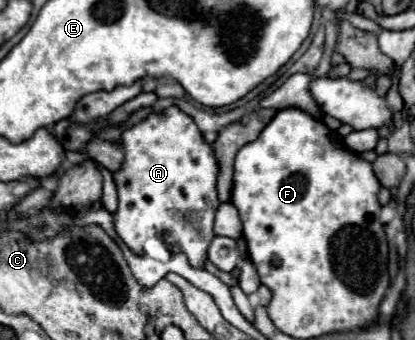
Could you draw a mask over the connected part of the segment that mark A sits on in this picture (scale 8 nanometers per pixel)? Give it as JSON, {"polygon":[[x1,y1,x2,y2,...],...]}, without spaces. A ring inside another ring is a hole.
{"polygon":[[171,105,163,113,149,113,137,125,125,129,121,133,119,145,125,153,121,169,113,173,113,181,117,185,119,205,115,215,115,231,123,239,123,243,135,251,135,255,143,255,143,243,147,237,163,237,167,245,179,247,195,269,205,267,207,249,213,241,213,219,219,207,217,199,217,175,219,163,215,159,213,147,203,139,199,127,191,119,191,115,183,113,179,107]]}

